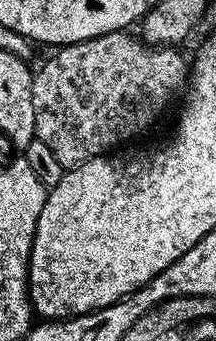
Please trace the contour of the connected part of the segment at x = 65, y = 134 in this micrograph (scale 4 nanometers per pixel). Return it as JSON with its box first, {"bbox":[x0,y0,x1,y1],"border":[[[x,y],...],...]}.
{"bbox":[33,30,187,170],"border":[[[126,30],[109,32],[59,47],[58,53],[33,73],[34,134],[56,154],[63,170],[105,156],[117,149],[117,144],[148,131],[170,99],[183,91],[187,57],[185,60],[177,47],[153,47],[130,34]]]}

